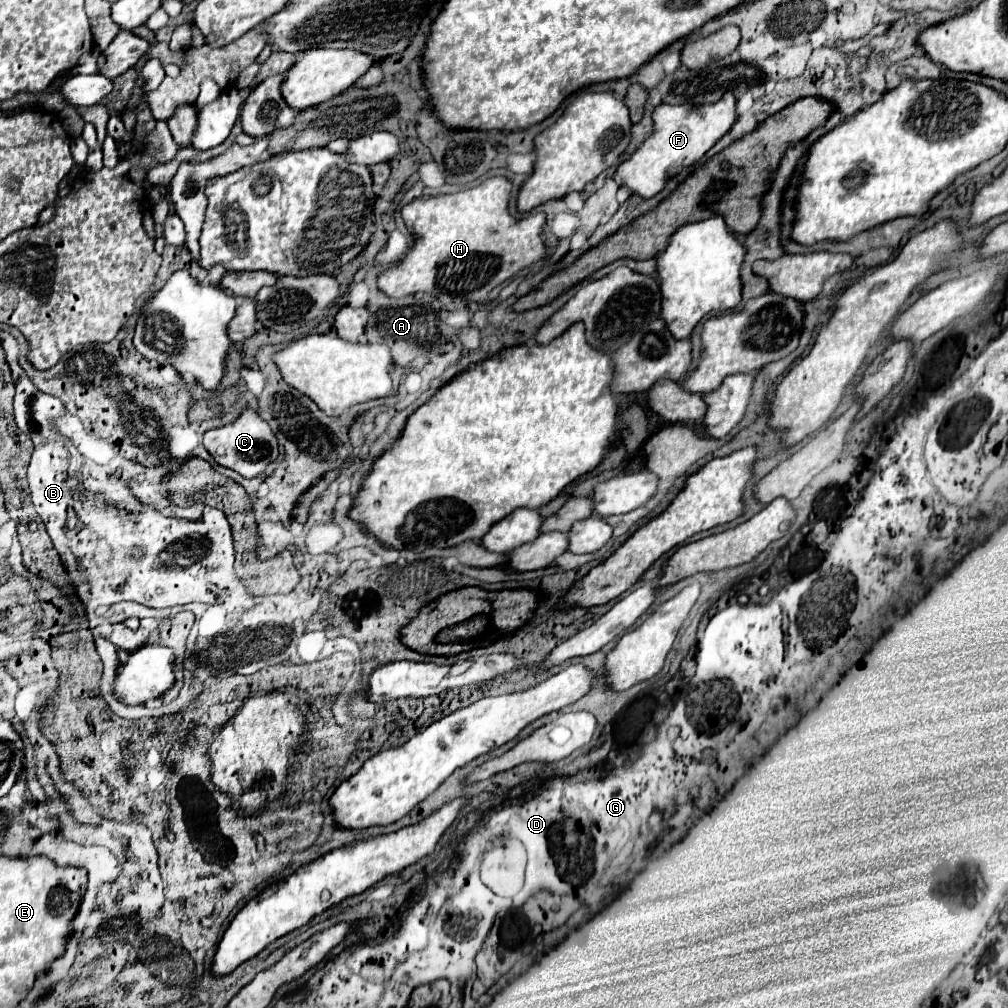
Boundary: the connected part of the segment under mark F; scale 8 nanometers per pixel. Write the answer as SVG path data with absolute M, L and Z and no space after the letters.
M725 93L713 105L657 105L653 109L653 133L635 149L635 153L617 167L615 181L627 185L643 199L655 197L673 171L681 173L699 161L735 123L737 99Z

